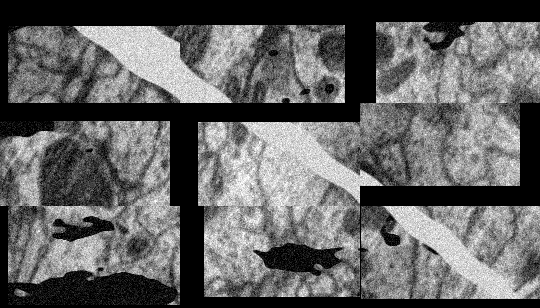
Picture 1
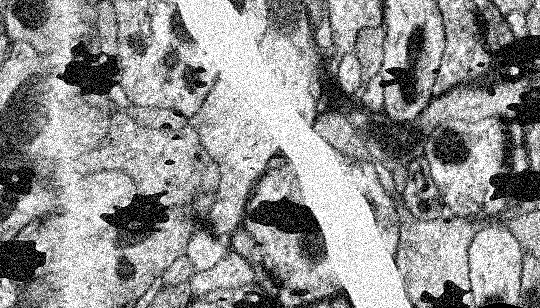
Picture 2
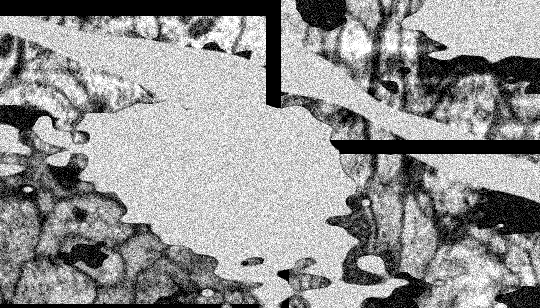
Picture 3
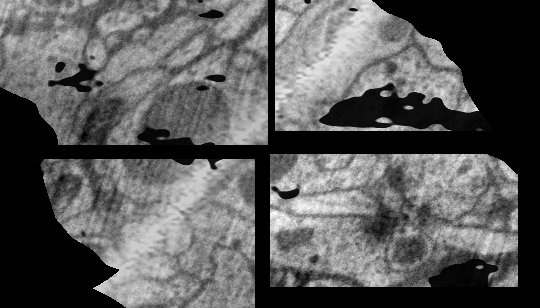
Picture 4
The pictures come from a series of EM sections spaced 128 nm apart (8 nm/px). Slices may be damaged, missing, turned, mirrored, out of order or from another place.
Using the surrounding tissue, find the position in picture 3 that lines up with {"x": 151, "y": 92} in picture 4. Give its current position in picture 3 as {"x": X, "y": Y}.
{"x": 375, "y": 234}

